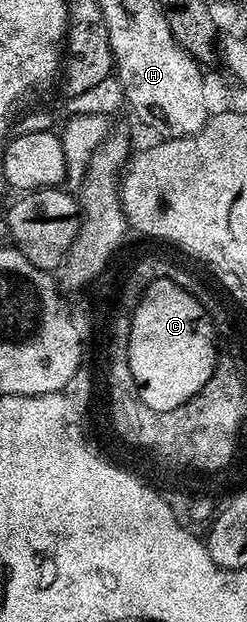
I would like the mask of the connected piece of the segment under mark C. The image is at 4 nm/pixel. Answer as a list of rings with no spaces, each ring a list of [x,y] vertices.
[[[157,280],[145,289],[140,304],[132,316],[131,336],[128,338],[129,366],[135,379],[137,394],[157,412],[171,411],[183,403],[189,402],[209,382],[214,372],[217,357],[217,341],[214,326],[199,304],[199,298],[190,291],[182,289],[173,281]]]

